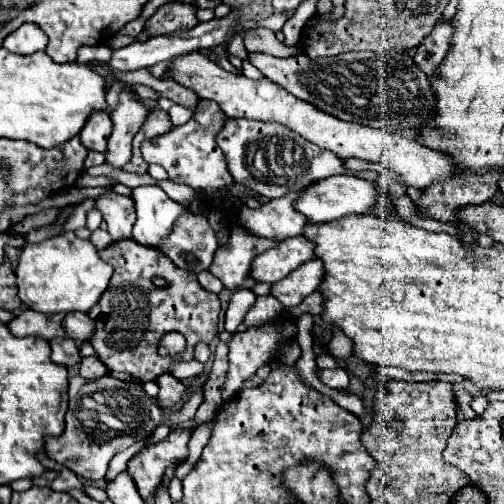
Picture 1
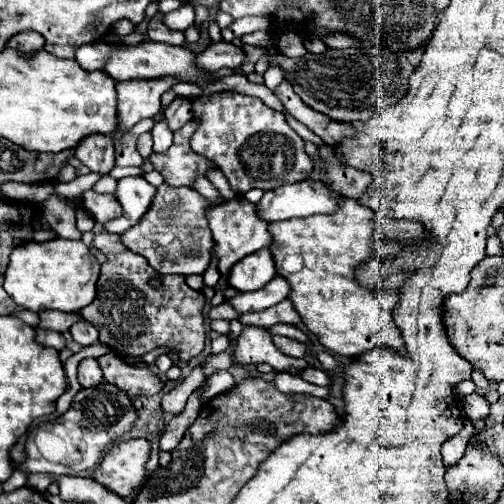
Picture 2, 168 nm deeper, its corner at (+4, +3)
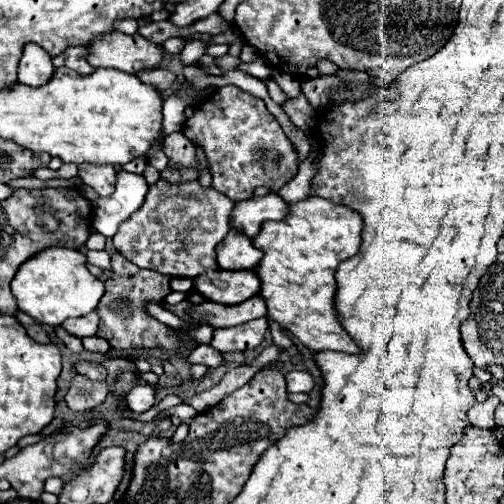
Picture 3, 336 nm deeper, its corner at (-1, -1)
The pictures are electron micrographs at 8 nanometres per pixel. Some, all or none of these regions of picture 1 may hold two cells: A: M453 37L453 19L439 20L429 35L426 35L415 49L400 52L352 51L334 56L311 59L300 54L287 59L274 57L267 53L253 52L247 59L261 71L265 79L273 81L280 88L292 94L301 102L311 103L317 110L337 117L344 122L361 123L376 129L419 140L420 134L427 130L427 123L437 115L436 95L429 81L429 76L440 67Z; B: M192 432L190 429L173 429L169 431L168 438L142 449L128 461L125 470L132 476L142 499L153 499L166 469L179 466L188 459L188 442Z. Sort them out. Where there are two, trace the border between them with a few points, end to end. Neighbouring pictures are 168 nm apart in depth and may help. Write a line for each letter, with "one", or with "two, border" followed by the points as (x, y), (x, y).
A: two, border (413, 50), (412, 61), (428, 76)
B: one

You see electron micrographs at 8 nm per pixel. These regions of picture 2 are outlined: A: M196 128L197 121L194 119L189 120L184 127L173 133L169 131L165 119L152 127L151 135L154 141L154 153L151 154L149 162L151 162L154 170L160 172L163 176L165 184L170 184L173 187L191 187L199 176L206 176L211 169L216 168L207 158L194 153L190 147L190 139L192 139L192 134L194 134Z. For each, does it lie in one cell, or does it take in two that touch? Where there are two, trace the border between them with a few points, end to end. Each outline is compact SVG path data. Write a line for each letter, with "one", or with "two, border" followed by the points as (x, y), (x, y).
A: two, border (173, 133), (172, 142), (167, 149), (161, 153), (154, 153)

